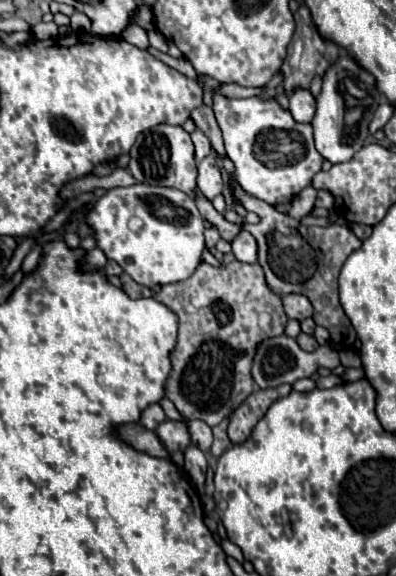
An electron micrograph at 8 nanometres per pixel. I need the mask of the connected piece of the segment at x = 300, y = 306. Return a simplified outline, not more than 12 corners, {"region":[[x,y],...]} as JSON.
{"region":[[285,295],[283,307],[295,321],[313,315],[309,299]]}

